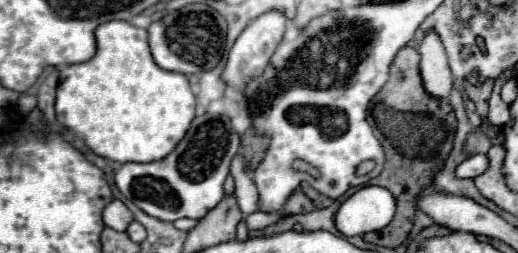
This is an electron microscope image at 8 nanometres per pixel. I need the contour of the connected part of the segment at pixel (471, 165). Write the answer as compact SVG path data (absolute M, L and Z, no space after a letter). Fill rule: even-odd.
M470 155L466 161L462 161L456 169L458 177L478 177L480 173L484 173L484 169L488 169L488 157L486 155Z

